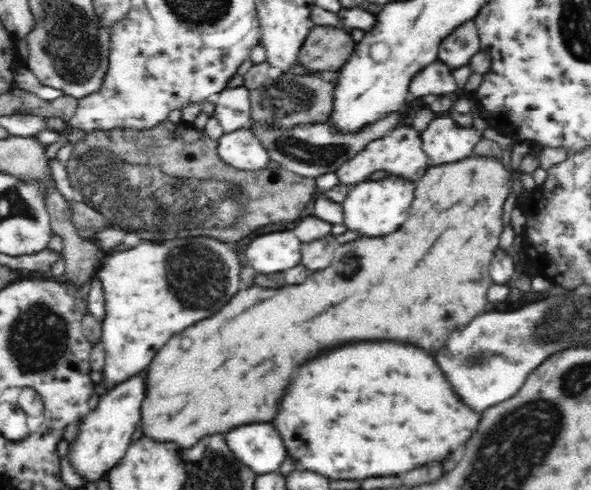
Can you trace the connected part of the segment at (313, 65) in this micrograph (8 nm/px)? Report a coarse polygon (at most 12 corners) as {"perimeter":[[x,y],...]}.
{"perimeter":[[314,25],[298,62],[337,72],[353,54],[348,28]]}

